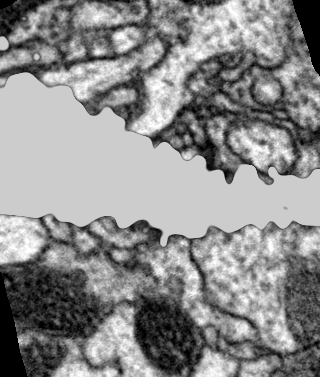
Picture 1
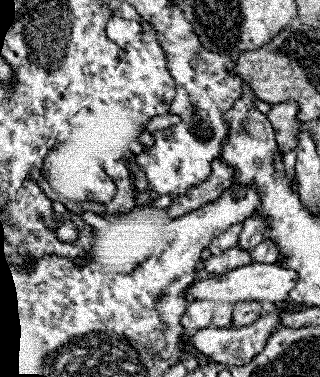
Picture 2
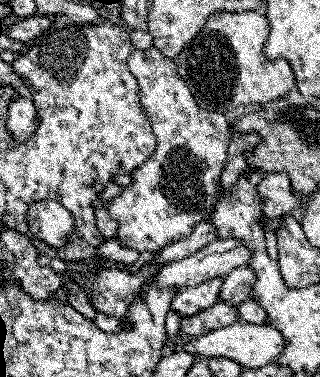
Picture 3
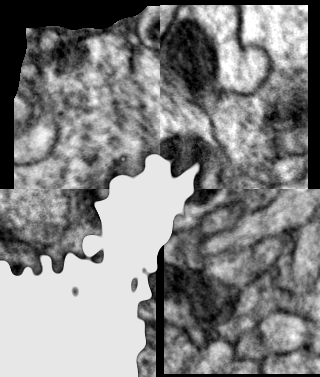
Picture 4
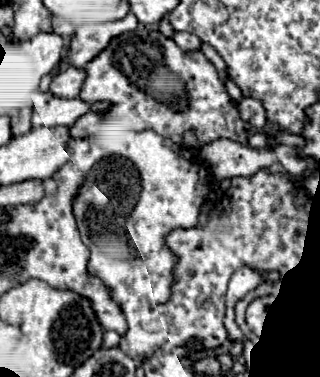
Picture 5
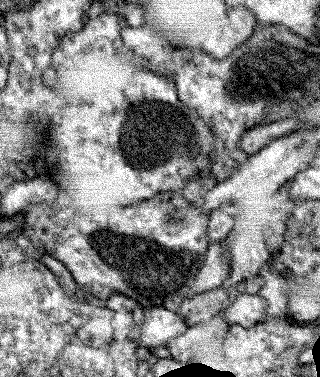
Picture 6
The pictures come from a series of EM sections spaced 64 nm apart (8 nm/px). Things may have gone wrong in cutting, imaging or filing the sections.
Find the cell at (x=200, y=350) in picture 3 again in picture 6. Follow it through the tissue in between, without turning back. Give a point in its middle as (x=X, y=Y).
(x=249, y=310)

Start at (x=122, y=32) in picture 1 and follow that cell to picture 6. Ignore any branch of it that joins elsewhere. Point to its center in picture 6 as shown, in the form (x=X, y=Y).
(x=165, y=325)

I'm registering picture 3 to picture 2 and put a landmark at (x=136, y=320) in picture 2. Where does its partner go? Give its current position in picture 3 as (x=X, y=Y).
(x=104, y=374)

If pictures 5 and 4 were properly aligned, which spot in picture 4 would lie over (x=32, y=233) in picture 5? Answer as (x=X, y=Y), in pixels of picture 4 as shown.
(x=269, y=134)

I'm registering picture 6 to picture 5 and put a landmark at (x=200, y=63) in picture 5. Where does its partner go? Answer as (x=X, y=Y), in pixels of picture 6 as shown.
(x=92, y=282)

